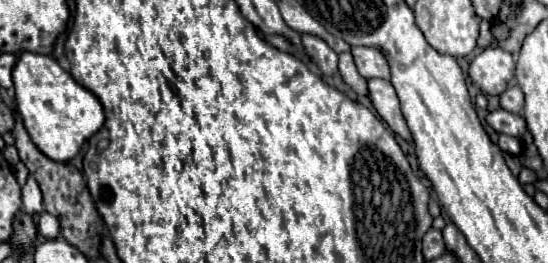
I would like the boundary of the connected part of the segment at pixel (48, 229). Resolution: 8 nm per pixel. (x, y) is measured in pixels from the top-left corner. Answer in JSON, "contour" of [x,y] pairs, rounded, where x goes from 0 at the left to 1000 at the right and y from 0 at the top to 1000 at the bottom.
{"contour":[[[82,806],[71,837],[71,890],[78,890],[82,905],[104,905],[108,897],[108,837]]]}

